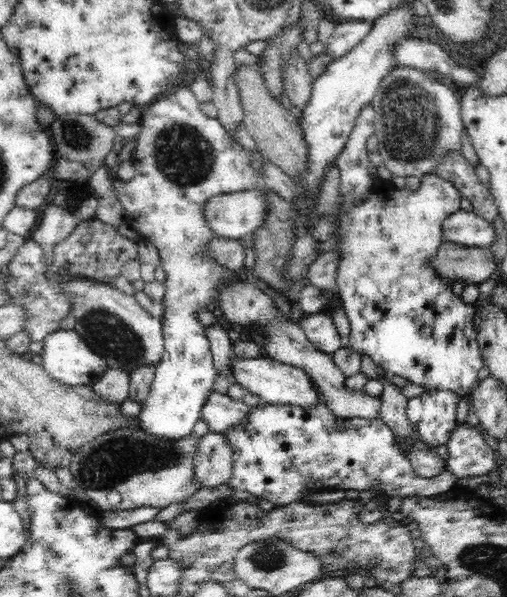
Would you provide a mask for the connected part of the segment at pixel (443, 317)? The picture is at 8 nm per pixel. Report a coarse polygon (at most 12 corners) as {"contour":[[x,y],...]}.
{"contour":[[375,110],[334,160],[336,281],[386,373],[472,397],[476,309],[429,264],[461,209],[368,176]]}

